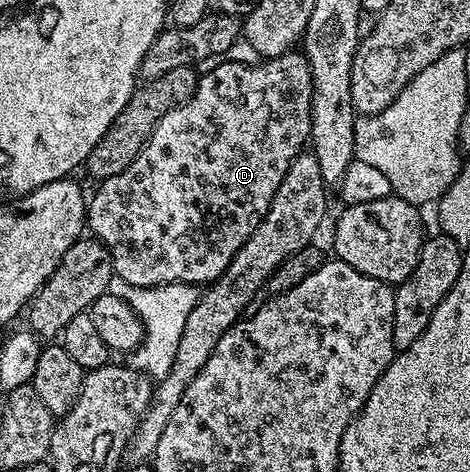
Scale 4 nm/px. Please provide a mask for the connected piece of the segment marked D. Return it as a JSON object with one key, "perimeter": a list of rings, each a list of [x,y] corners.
{"perimeter":[[[290,52],[287,54],[280,54],[277,58],[267,58],[258,61],[258,66],[244,66],[241,62],[225,62],[229,60],[221,60],[216,64],[210,65],[209,71],[206,74],[202,73],[197,80],[197,87],[195,92],[189,99],[183,104],[179,104],[179,108],[171,108],[171,112],[167,112],[167,116],[163,116],[163,120],[159,120],[159,124],[155,128],[155,132],[151,132],[151,136],[147,140],[147,144],[139,152],[139,156],[135,156],[135,160],[131,160],[131,164],[127,167],[122,174],[119,176],[111,176],[110,178],[104,179],[100,183],[101,186],[87,202],[87,226],[91,231],[92,237],[96,238],[98,242],[102,242],[105,247],[109,250],[109,255],[113,261],[113,273],[120,281],[131,284],[132,286],[162,286],[163,284],[175,284],[176,282],[182,282],[188,286],[200,287],[201,282],[204,284],[212,284],[217,281],[217,278],[223,271],[229,267],[229,262],[239,252],[239,248],[243,248],[243,244],[251,236],[251,232],[255,232],[257,225],[263,220],[263,216],[267,212],[267,208],[271,204],[271,200],[275,196],[275,192],[279,188],[279,184],[283,184],[283,176],[287,176],[287,168],[292,164],[294,158],[298,154],[302,153],[303,147],[301,146],[310,141],[309,137],[309,125],[311,124],[311,100],[313,99],[313,85],[311,84],[311,72],[309,71],[309,65],[305,59],[304,53],[301,52]]]}

